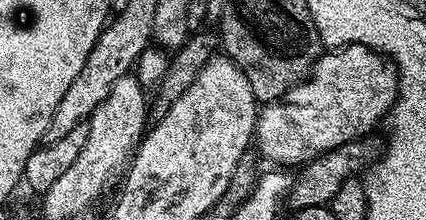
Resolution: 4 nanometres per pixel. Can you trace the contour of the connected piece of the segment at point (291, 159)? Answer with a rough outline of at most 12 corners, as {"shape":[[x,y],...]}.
{"shape":[[363,44],[260,107],[255,146],[300,168],[356,142],[397,99],[397,71]]}

